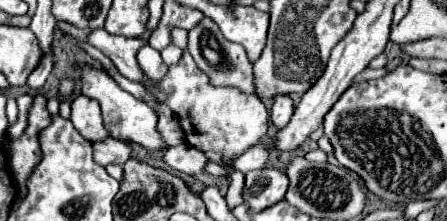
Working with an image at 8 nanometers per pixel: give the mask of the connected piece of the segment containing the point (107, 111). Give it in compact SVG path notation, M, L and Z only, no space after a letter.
M86 66L82 70L82 94L88 96L88 98L94 98L98 100L100 108L102 108L102 118L104 118L104 124L106 128L110 130L110 134L118 140L124 140L124 142L132 142L132 144L138 144L142 146L144 150L164 150L168 148L158 132L158 116L156 112L142 100L134 98L132 94L128 94L126 90L122 90L106 72L98 72L90 66Z

